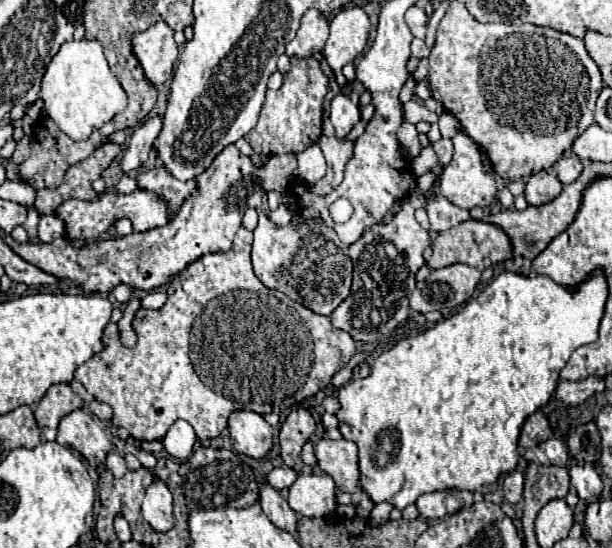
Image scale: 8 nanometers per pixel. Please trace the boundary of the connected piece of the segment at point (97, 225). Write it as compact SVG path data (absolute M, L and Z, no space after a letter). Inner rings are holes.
M135 190L129 196L121 196L121 194L99 194L99 200L95 202L85 202L85 200L67 200L65 204L59 206L57 216L65 220L67 224L67 234L69 238L83 238L83 240L91 240L97 238L99 234L103 234L117 218L125 216L133 222L133 230L135 232L147 232L151 228L159 228L165 226L169 220L169 210L167 210L167 202L165 198L161 198L155 192L147 192L147 190Z

